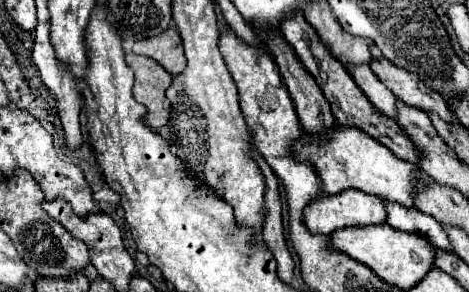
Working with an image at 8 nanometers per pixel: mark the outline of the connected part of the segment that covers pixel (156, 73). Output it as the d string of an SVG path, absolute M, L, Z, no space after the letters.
M127 53L127 63L135 71L133 97L149 109L145 115L145 123L151 129L163 127L169 121L171 103L165 97L165 91L171 85L171 73L167 73L159 63L149 57L139 57L135 53Z

